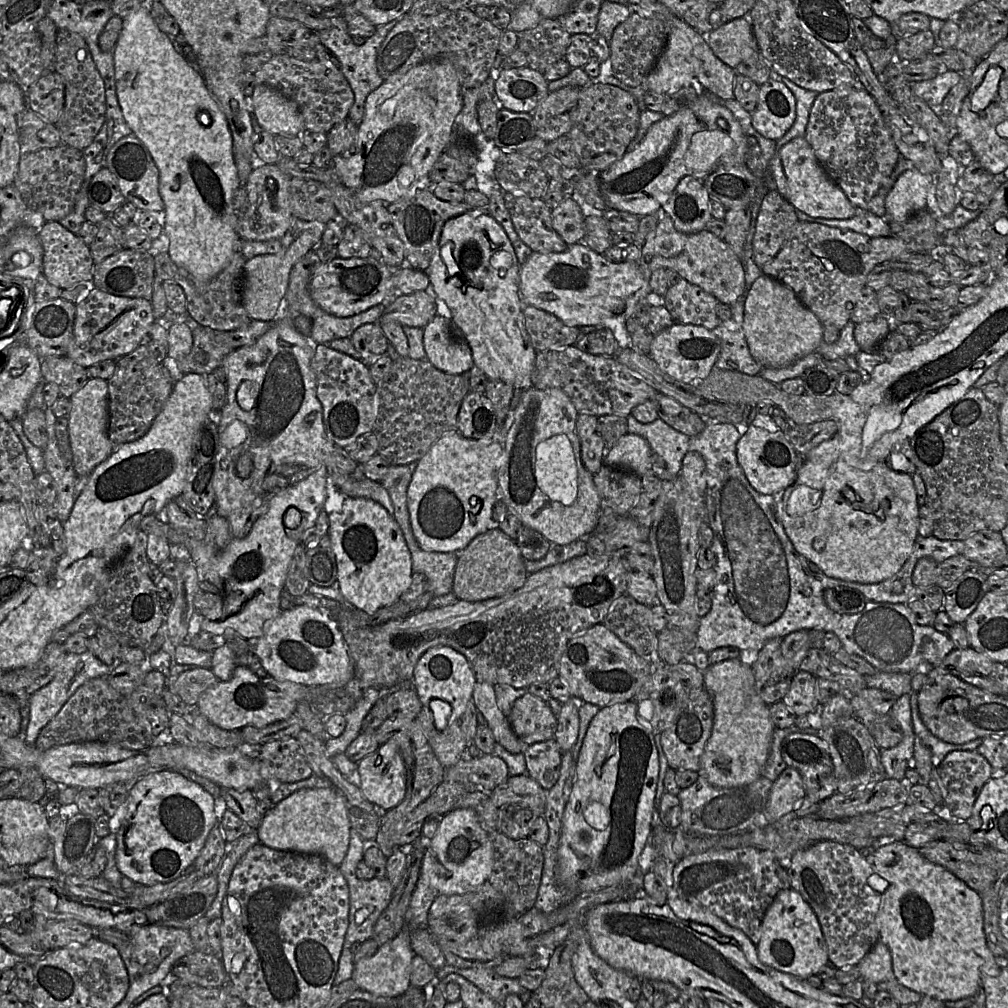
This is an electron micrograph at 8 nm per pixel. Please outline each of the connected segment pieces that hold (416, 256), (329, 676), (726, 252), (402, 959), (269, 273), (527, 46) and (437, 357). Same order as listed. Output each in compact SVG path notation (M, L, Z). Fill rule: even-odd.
M430 184L415 190L409 197L387 204L393 225L404 245L406 265L424 272L427 272L430 266L445 222L474 209L466 202L451 203L438 199L428 185Z
M302 605L281 611L262 636L247 640L249 640L253 652L260 659L268 675L281 681L317 687L335 683L341 677L352 672L352 659L337 621L329 613L322 612L319 608Z
M669 215L659 221L649 234L641 248L638 264L648 280L656 269L672 268L688 282L701 287L719 302L728 305L734 304L746 289L744 265L724 240L707 230L691 234L683 233L675 228Z
M404 928L395 938L379 946L372 956L358 961L354 966L352 980L359 989L376 996L400 997L411 986L411 965L414 955L410 945L410 930Z
M305 221L304 230L293 243L278 254L255 256L244 265L241 298L251 320L272 321L282 298L285 296L290 274L295 264L320 243L326 224L320 221Z
M556 19L543 20L536 27L517 34L517 48L526 54L528 67L541 74L554 63L564 60L571 38Z
M435 315L423 328L423 345L426 359L441 371L460 375L474 367L470 347L442 315Z

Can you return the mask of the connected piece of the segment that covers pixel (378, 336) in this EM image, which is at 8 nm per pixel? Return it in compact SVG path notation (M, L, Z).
M379 323L360 326L350 338L361 355L361 361L368 367L387 354L389 342Z

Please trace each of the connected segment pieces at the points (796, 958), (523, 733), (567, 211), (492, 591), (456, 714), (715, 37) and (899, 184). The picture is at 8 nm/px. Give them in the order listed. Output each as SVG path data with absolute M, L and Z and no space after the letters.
M791 888L781 890L766 910L756 948L758 958L763 964L800 979L817 975L829 961L817 915L801 894Z
M526 693L518 698L507 719L525 746L554 739L557 716L546 702L532 694Z
M567 198L552 209L551 218L553 228L567 245L583 241L585 217L574 199Z
M491 528L475 537L457 559L452 592L459 600L483 601L507 595L520 588L528 573L515 541L498 528Z
M448 646L428 649L415 665L412 677L412 688L416 692L422 707L430 710L430 703L434 699L444 700L451 706L448 722L460 720L468 703L472 700L472 693L477 682L475 673L467 658Z
M748 17L733 19L710 31L707 41L713 54L732 69L758 50Z
M912 167L899 175L885 198L885 217L892 222L906 221L925 209L927 194L935 183L935 175Z

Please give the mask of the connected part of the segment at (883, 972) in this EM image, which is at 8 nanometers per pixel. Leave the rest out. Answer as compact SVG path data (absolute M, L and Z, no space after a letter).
M879 939L857 966L861 974L860 980L878 984L895 978L891 952Z

